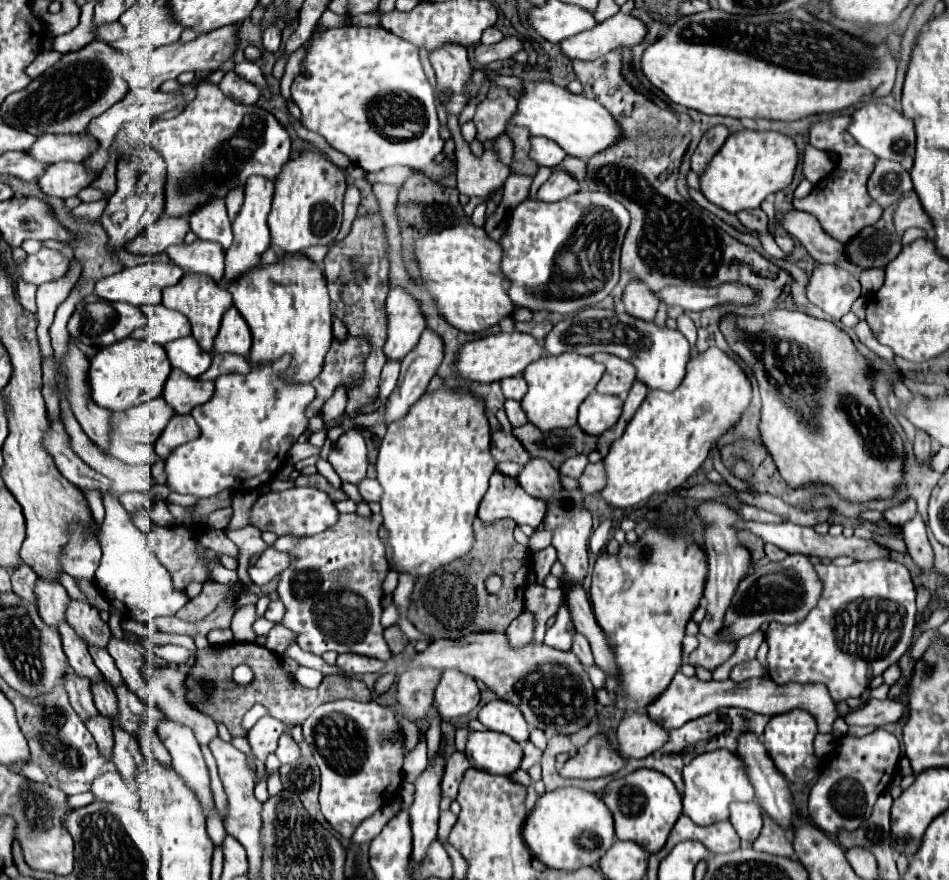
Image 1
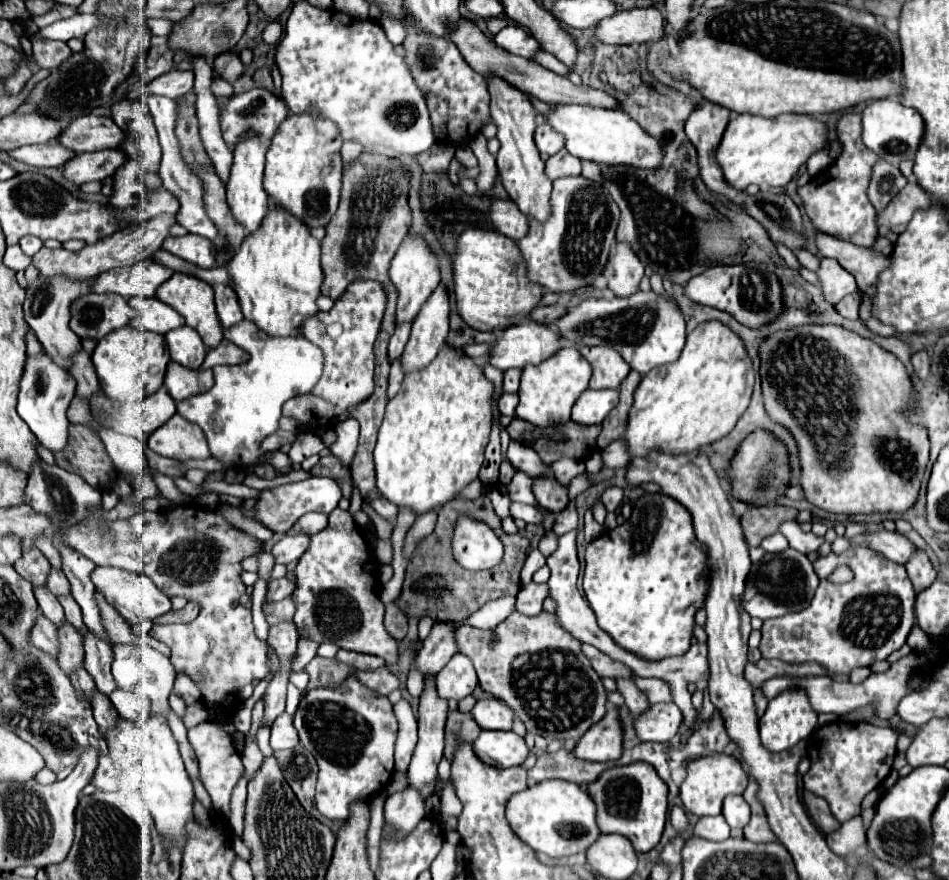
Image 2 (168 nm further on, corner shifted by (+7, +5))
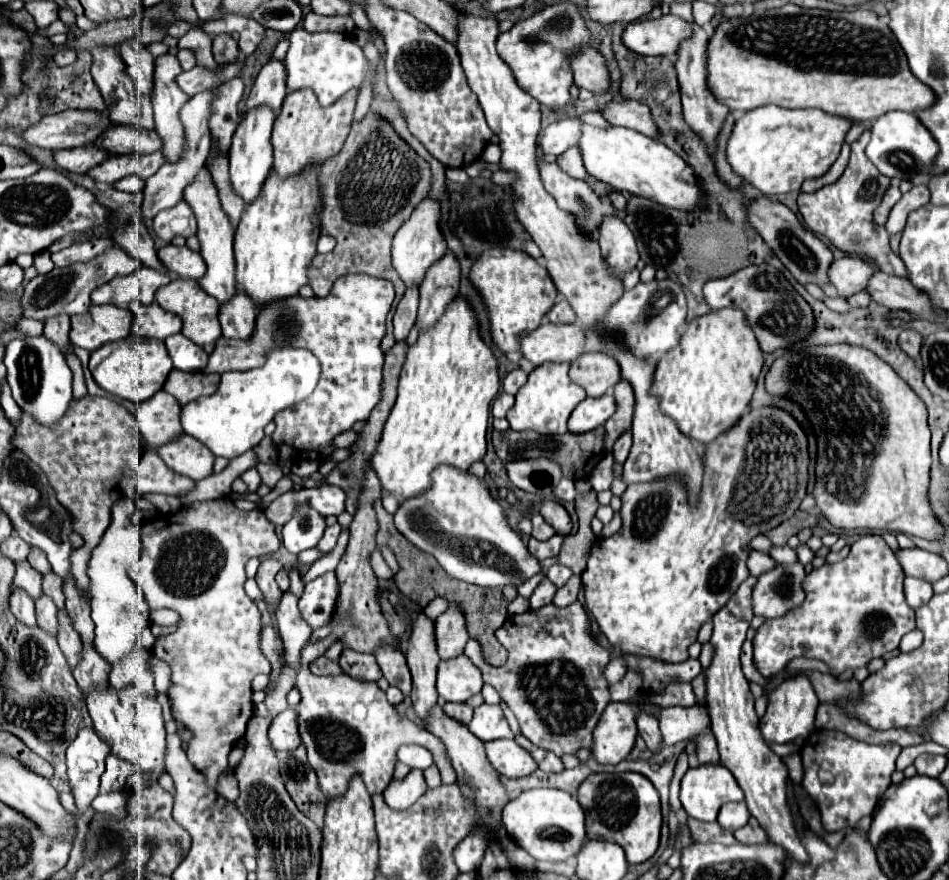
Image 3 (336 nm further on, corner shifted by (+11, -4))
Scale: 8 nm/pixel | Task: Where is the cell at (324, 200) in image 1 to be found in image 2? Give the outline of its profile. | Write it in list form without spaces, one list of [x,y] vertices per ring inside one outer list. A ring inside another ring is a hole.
[[[313,114],[287,116],[267,150],[267,166],[263,186],[273,198],[273,206],[281,206],[307,222],[307,226],[327,226],[339,204],[341,190],[341,134],[335,122]]]

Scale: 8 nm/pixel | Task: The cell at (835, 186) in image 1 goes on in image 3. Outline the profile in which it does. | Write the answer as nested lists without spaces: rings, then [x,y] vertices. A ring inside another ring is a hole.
[[[863,131],[861,137],[855,143],[851,143],[849,165],[843,171],[843,175],[835,183],[825,185],[815,193],[801,193],[797,199],[799,211],[807,227],[815,235],[829,239],[845,255],[867,257],[881,271],[887,271],[889,275],[897,275],[897,277],[907,277],[905,263],[889,247],[889,233],[879,231],[877,225],[873,223],[873,211],[881,203],[883,193],[891,185],[891,179],[881,175],[881,171],[877,171],[877,167],[869,163],[869,159],[865,157],[867,143],[869,143],[869,131]]]

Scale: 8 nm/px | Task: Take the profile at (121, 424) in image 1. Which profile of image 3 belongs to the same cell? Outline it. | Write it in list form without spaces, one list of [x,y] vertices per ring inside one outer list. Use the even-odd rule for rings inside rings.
[[[159,391],[145,403],[139,403],[135,409],[137,429],[141,431],[143,445],[147,451],[161,447],[163,443],[173,441],[181,435],[181,421],[179,421],[181,405],[173,395]]]

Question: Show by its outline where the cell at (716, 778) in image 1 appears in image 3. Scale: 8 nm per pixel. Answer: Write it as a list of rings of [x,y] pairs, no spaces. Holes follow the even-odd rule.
[[[699,765],[683,775],[679,799],[689,817],[711,823],[723,803],[743,801],[743,791],[723,765]]]

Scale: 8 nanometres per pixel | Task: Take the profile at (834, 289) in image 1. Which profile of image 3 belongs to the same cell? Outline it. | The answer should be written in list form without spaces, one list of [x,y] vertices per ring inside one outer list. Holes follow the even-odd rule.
[[[841,257],[829,267],[829,281],[837,289],[841,299],[849,299],[851,295],[865,289],[873,273],[873,265],[867,259],[859,257]]]

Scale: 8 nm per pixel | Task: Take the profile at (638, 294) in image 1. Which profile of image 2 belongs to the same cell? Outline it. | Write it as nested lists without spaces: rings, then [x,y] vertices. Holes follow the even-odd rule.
[[[625,242],[615,244],[615,250],[603,268],[603,276],[615,296],[629,296],[637,292],[637,282],[643,278],[643,272],[643,264]]]

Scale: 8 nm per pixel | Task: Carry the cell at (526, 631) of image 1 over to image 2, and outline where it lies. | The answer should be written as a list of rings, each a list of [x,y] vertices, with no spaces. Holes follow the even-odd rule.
[[[527,584],[517,594],[517,612],[523,612],[527,616],[539,614],[543,608],[543,600],[549,596],[547,584]]]

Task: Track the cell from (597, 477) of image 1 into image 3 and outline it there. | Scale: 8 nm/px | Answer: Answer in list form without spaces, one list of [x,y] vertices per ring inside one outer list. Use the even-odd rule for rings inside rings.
[[[625,431],[613,445],[613,457],[615,457],[615,463],[625,463],[627,455],[629,455],[629,449],[631,449],[631,431]]]

